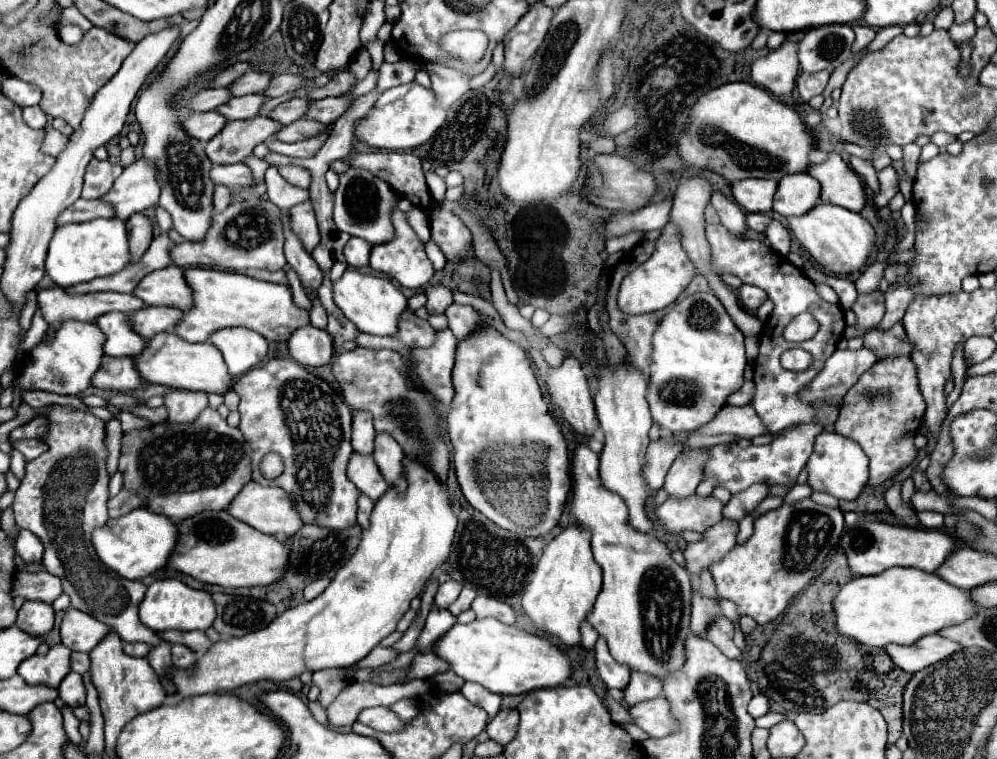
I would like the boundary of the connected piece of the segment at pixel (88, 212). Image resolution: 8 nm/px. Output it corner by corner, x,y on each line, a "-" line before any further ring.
79,198
75,204
71,204
57,220
57,224
67,222
87,222
95,218
115,218
115,208
103,200
85,200

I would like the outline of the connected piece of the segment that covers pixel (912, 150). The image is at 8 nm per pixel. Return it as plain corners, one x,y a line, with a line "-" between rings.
909,144
903,148
903,162
905,162
905,174
909,180
915,180
917,174
917,162
919,162
921,148
917,144

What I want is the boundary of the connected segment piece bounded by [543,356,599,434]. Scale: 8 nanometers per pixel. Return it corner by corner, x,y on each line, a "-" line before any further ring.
567,356
561,366
549,366
547,372
545,372
545,392
551,400
551,404
555,404
563,418
581,434
593,434
597,430
597,418
595,418
595,406
593,406
593,400
591,400
591,392
589,392
589,382
587,382
587,376
583,374
581,370
581,364
577,358
573,356

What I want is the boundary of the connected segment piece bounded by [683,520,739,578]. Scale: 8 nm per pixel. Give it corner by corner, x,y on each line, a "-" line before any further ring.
721,520
719,524
713,524
705,532
701,532
703,538
699,542
689,542
683,552
687,560
687,570
697,578
703,568
719,560
719,556
723,556
735,546
737,532
739,532
737,520

